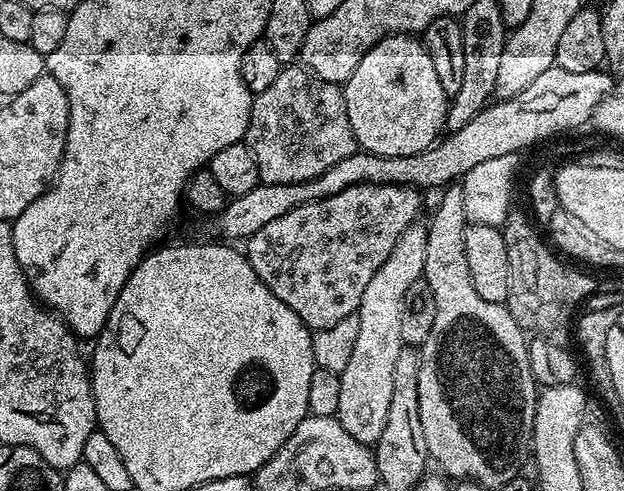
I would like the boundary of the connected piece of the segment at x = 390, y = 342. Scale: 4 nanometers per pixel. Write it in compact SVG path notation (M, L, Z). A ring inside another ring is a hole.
M417 223L405 231L398 239L398 243L394 243L394 249L390 251L386 263L382 263L382 267L378 267L378 271L374 271L369 285L366 286L366 291L362 291L362 303L354 314L358 319L358 340L354 342L354 352L350 355L346 367L339 374L340 391L335 418L342 423L342 427L346 427L346 431L350 435L354 435L354 439L358 439L358 443L369 447L375 446L382 435L382 427L386 427L386 415L390 411L390 398L394 395L394 366L398 363L398 351L402 351L406 347L402 331L402 319L406 312L404 300L407 299L412 284L414 284L414 289L417 282L423 278L427 234L427 228L423 224Z

